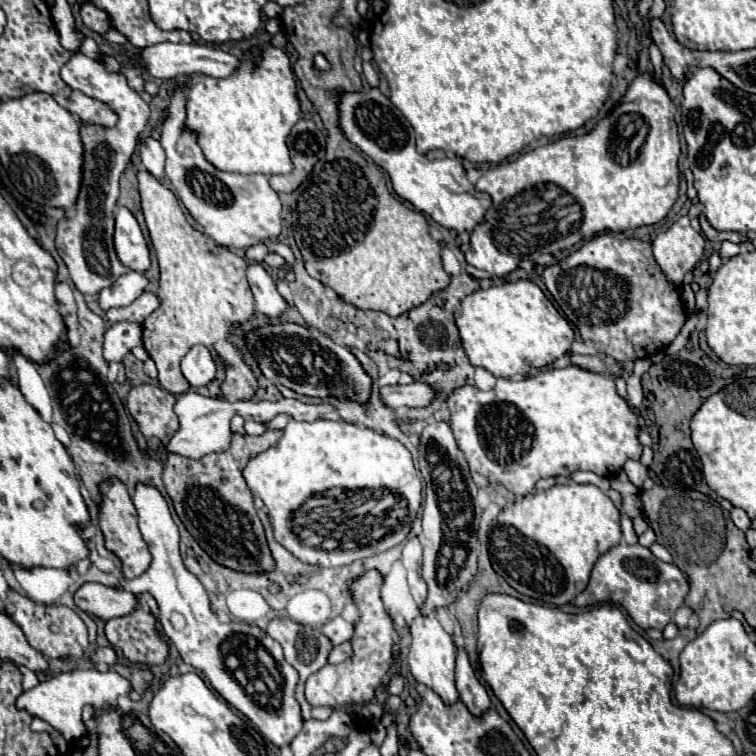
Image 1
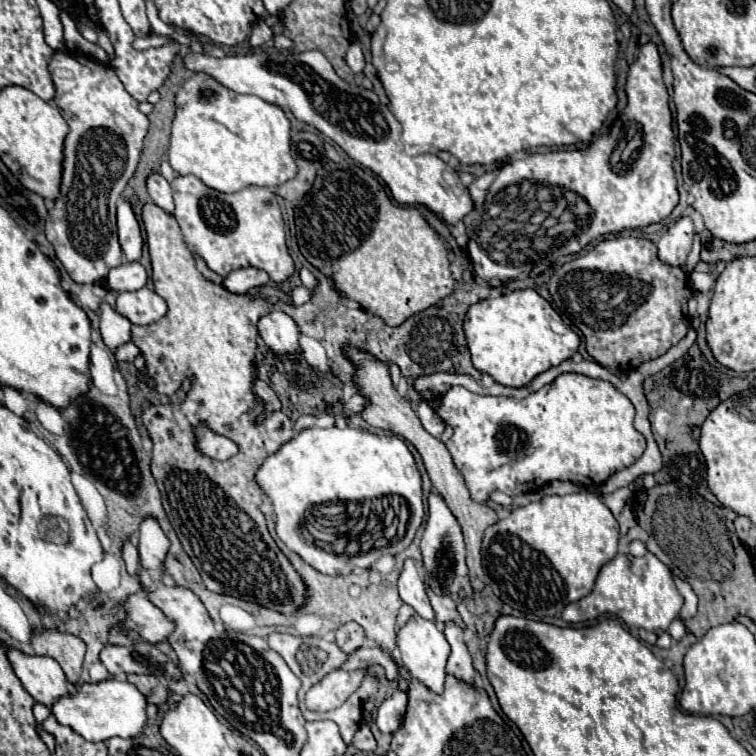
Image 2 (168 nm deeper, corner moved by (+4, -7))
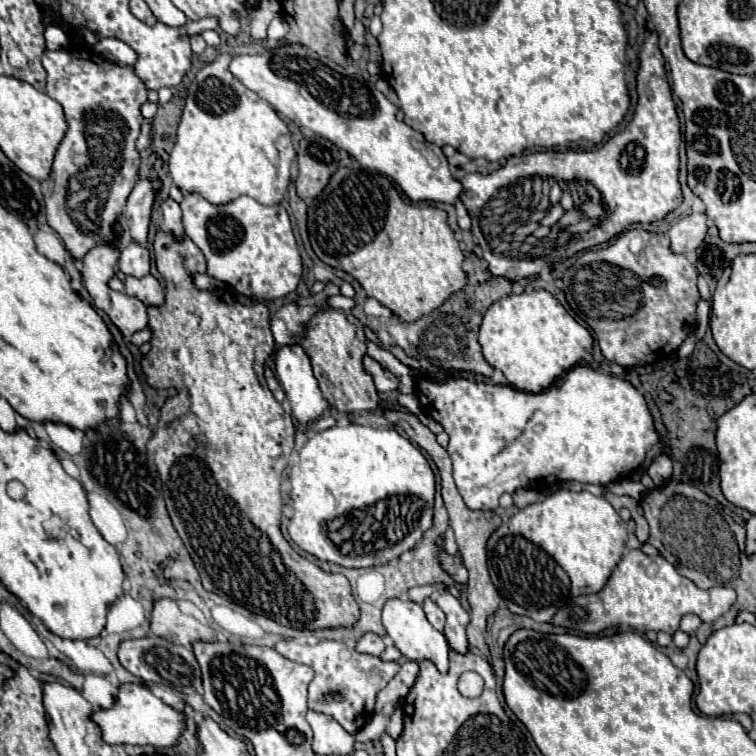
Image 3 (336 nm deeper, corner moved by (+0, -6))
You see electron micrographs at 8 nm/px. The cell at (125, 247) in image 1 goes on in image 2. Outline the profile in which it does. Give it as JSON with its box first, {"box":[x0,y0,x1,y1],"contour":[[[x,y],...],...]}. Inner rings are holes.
{"box":[118,199,142,261],"contour":[[[126,199],[118,203],[118,237],[124,257],[128,261],[138,261],[142,255],[142,235],[132,205]]]}

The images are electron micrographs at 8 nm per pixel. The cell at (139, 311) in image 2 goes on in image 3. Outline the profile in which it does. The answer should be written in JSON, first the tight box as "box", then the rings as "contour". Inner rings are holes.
{"box":[124,276,164,306],"contour":[[[128,276],[124,280],[126,294],[138,298],[144,306],[162,306],[164,302],[164,288],[154,276],[144,276],[144,278],[132,278]]]}

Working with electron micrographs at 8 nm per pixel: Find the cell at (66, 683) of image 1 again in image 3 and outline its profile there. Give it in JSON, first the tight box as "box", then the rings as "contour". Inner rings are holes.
{"box":[90,684,184,746],"contour":[[[122,684],[118,688],[118,696],[110,708],[94,710],[90,720],[100,726],[102,740],[106,744],[132,744],[132,746],[172,746],[178,742],[180,730],[184,726],[184,716],[156,698],[150,690],[140,684]]]}

